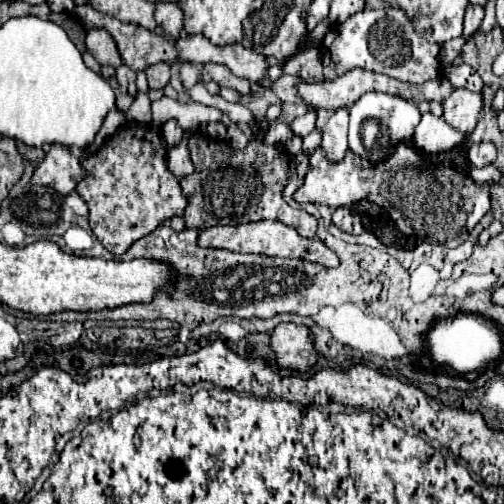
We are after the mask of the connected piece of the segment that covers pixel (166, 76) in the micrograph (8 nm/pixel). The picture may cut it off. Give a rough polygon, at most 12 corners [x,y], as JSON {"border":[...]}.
{"border":[[170,64],[148,66],[148,88],[160,90],[170,82]]}

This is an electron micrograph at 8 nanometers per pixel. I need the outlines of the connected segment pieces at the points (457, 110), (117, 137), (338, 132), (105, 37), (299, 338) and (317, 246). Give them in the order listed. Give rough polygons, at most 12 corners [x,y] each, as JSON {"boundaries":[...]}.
{"boundaries":[[[456,88],[444,102],[444,120],[472,132],[484,96]],[[150,124],[84,158],[90,228],[124,254],[188,198]],[[336,110],[322,128],[320,148],[332,164],[348,152],[348,110]],[[102,28],[86,32],[86,48],[100,64],[122,64],[114,38]],[[278,324],[278,364],[308,372],[322,356],[308,326]],[[282,222],[214,226],[204,248],[302,258],[336,268],[340,258],[318,238]]]}

